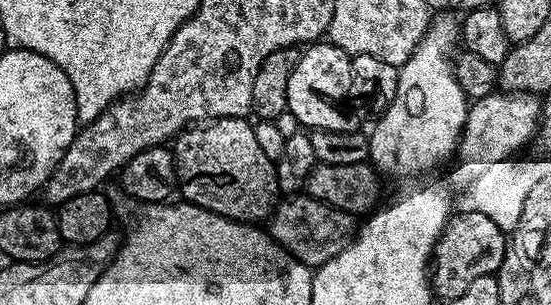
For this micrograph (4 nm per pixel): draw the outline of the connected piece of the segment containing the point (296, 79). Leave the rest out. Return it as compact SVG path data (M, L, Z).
M327 40L317 41L309 45L301 53L298 64L290 76L288 85L288 108L301 127L313 130L333 130L342 132L353 129L354 122L344 115L340 101L348 94L354 83L352 59L343 50Z

